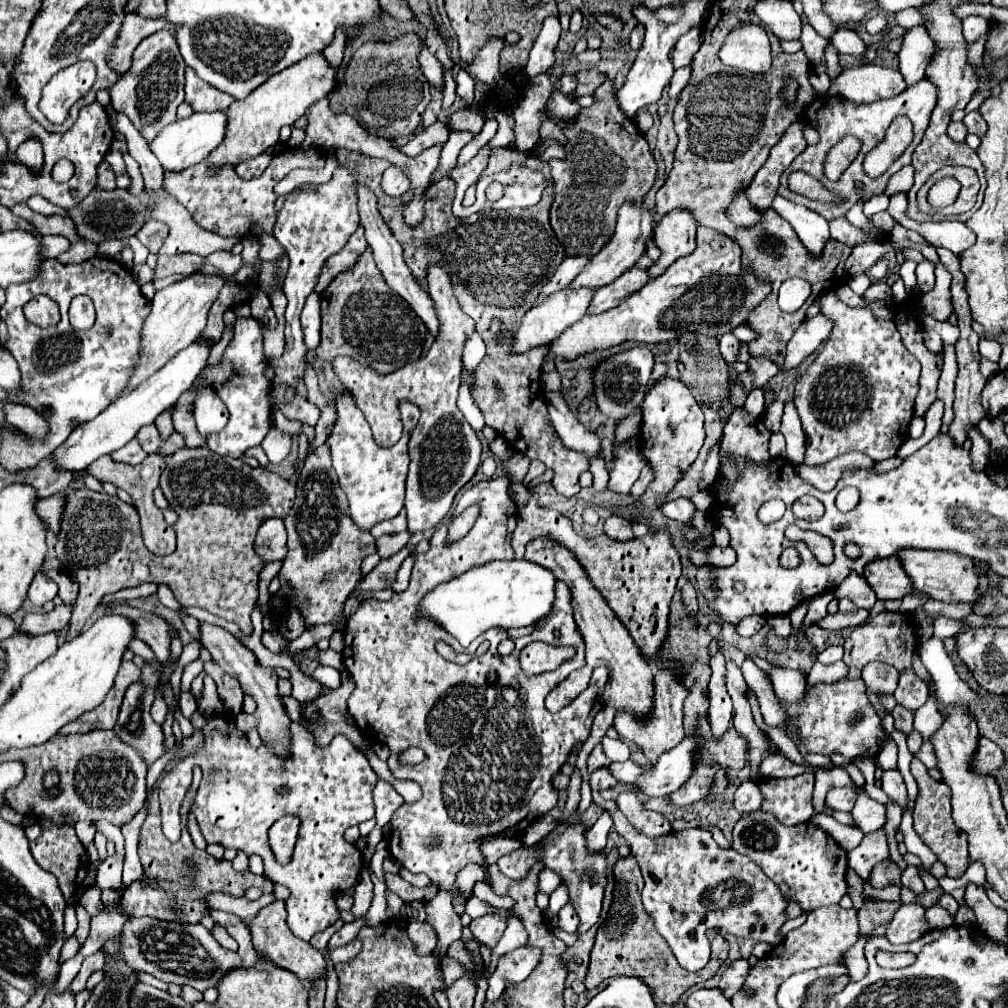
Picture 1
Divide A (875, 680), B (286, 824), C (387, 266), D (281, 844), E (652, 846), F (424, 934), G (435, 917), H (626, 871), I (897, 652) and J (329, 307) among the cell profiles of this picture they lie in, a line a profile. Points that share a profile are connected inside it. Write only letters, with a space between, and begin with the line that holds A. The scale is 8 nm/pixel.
A
B D
C
E
F
G
H
I
J

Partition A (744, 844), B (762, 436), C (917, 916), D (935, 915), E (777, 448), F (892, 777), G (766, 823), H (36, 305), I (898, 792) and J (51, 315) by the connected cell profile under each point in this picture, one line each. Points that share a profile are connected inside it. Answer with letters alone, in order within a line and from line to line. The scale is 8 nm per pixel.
A G
B
C
D
E
F I
H J

